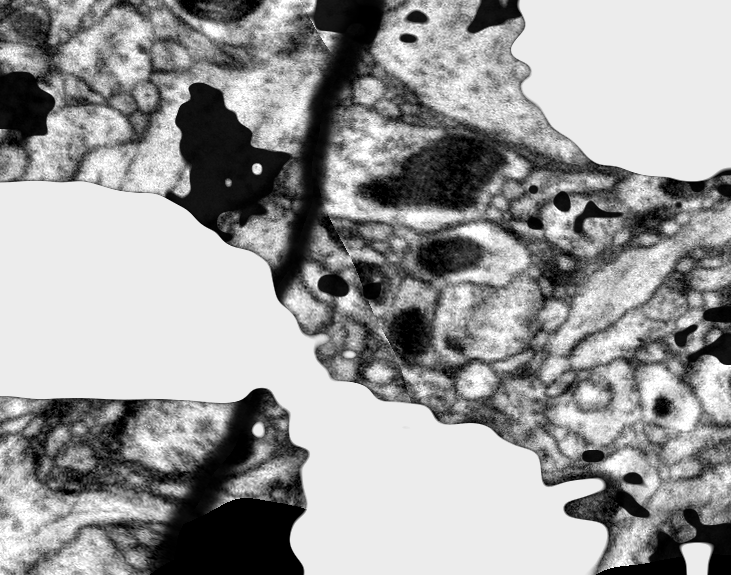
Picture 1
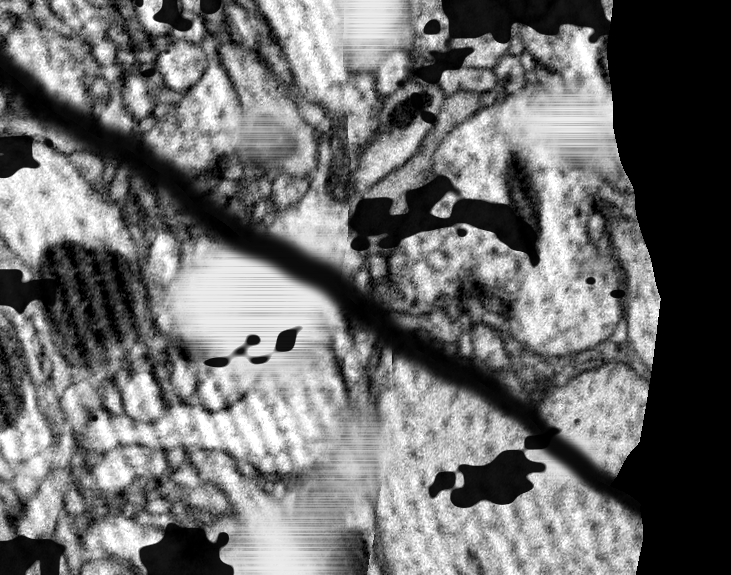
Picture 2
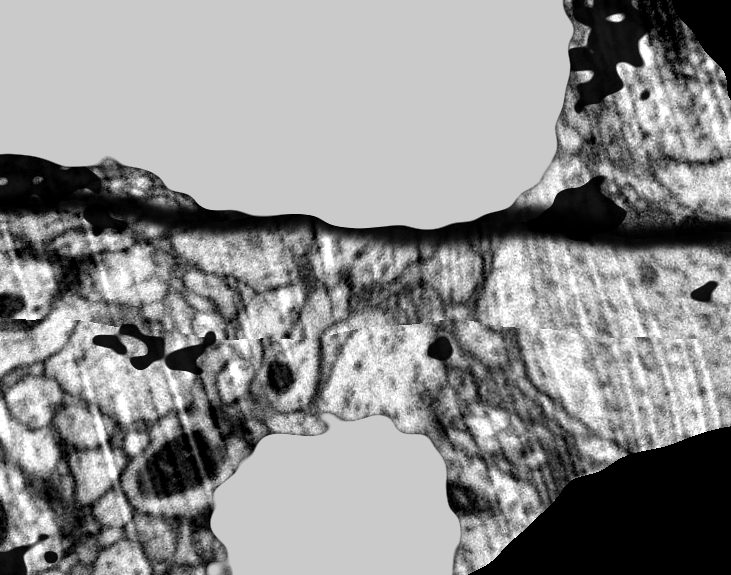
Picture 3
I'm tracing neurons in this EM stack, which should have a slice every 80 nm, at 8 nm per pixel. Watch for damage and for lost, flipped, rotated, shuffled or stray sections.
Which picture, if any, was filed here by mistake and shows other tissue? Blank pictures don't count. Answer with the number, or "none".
none

